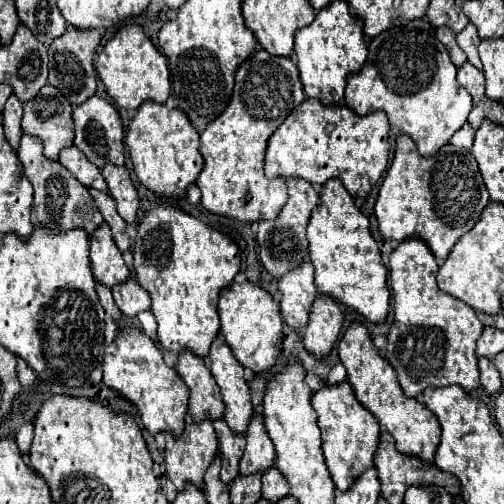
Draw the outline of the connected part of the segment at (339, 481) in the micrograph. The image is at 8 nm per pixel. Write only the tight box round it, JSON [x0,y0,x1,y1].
[311,382,379,490]

